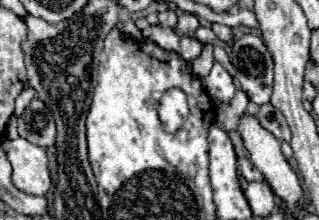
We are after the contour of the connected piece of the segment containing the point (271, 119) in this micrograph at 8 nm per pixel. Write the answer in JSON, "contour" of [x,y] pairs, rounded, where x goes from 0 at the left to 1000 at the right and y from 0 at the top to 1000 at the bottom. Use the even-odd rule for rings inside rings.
{"contour":[[[821,473],[809,509],[809,555],[871,636],[871,645],[909,645],[909,582],[884,527],[878,500],[853,491],[853,473]]]}

